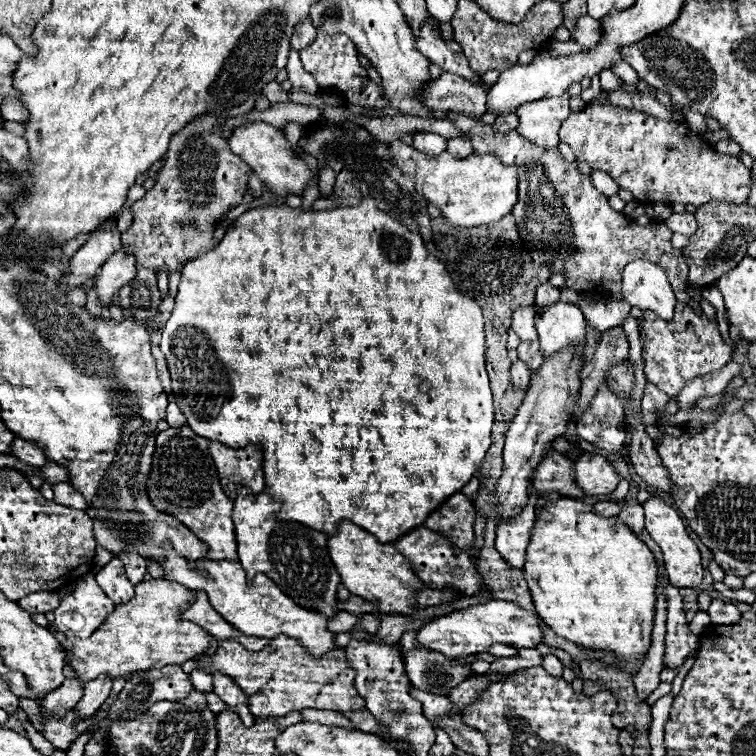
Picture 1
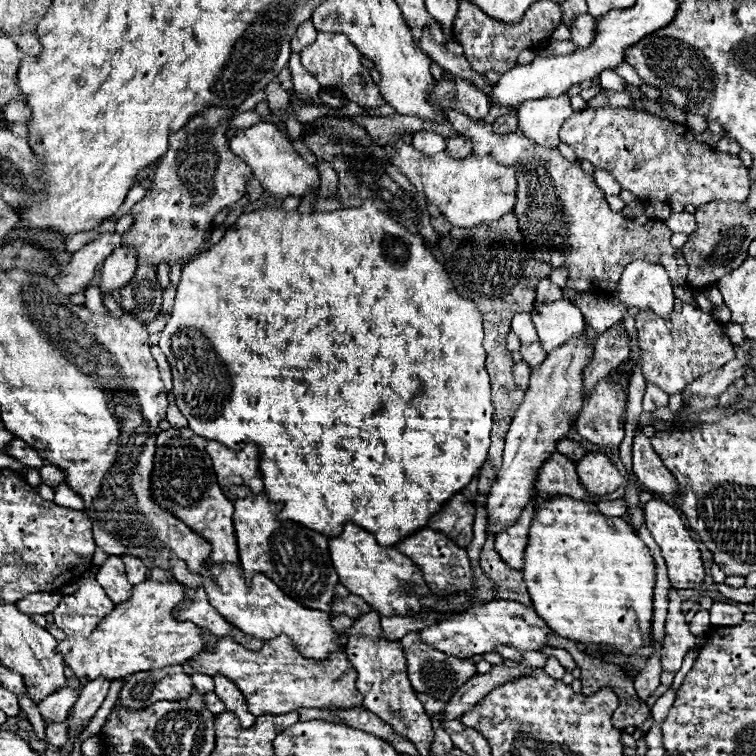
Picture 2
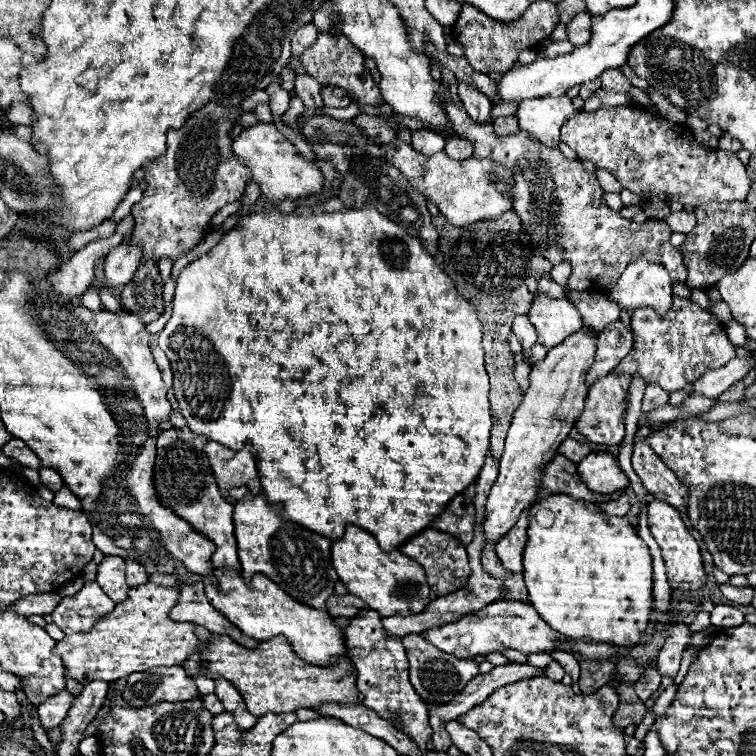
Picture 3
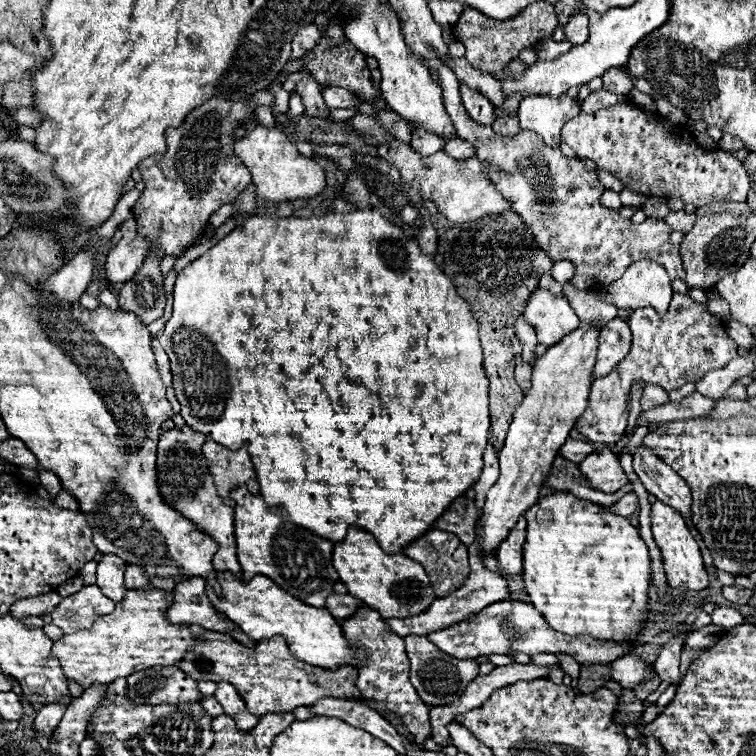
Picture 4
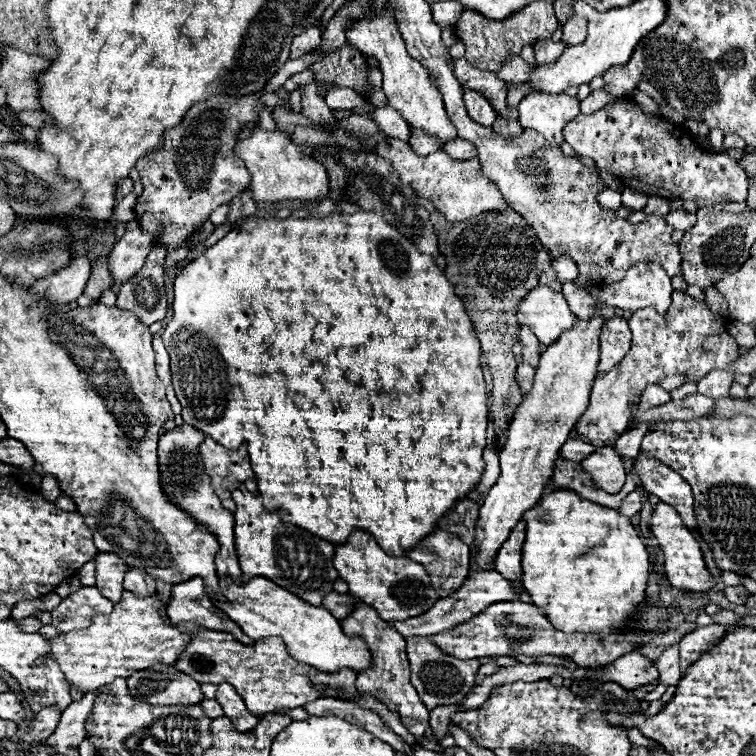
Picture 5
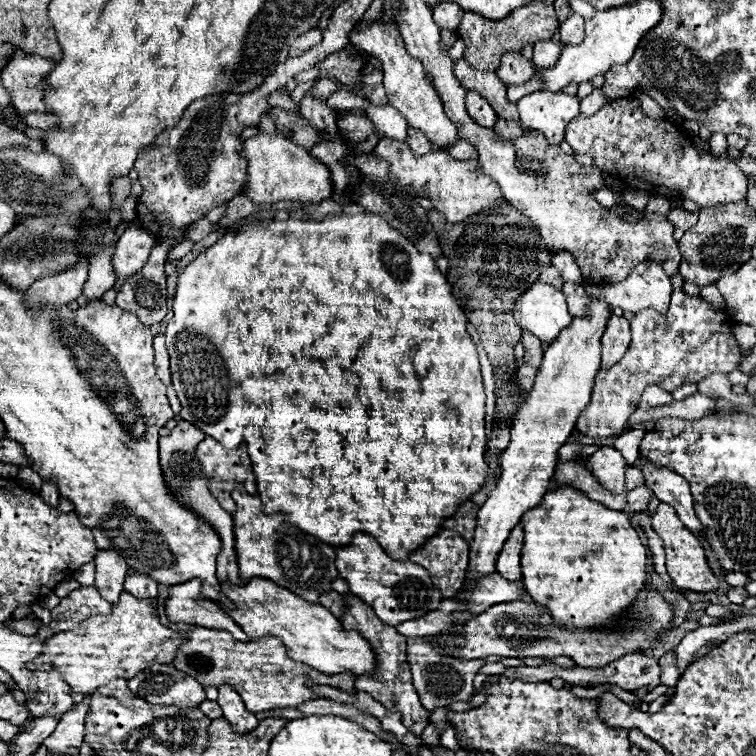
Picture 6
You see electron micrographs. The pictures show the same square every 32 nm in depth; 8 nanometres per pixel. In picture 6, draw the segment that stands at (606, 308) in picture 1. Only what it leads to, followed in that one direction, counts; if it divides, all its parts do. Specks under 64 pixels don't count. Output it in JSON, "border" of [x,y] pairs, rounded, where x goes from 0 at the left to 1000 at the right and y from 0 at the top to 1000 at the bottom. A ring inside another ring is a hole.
{"border":[[[749,373],[743,386],[749,392],[749,399],[751,399],[751,407],[754,407],[757,418],[778,418],[778,405],[783,402],[786,394],[778,392],[775,384],[767,376]]]}

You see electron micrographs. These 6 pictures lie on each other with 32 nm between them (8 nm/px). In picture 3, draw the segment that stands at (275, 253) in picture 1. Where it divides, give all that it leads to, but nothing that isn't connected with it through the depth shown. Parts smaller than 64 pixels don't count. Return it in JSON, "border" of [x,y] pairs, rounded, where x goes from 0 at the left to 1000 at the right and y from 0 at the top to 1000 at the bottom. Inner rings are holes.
{"border":[[[489,267],[481,275],[466,275],[466,278],[455,278],[455,280],[439,280],[439,283],[410,283],[410,286],[392,286],[392,283],[370,283],[370,280],[339,280],[339,283],[328,283],[320,286],[315,291],[315,296],[299,307],[294,312],[294,317],[278,328],[272,336],[267,336],[262,344],[251,347],[235,368],[233,376],[233,392],[230,392],[230,407],[228,407],[228,421],[222,423],[220,434],[212,439],[212,450],[209,450],[212,460],[217,460],[217,468],[222,471],[225,481],[228,481],[228,495],[230,495],[230,524],[235,529],[238,545],[241,550],[249,556],[249,566],[259,574],[272,577],[275,582],[291,585],[299,593],[307,595],[317,595],[323,587],[333,587],[336,601],[339,601],[339,614],[341,614],[341,627],[347,635],[347,651],[352,656],[352,661],[357,667],[373,667],[376,677],[373,684],[376,688],[386,688],[392,693],[399,693],[402,698],[410,698],[415,704],[421,704],[423,709],[431,709],[437,714],[444,714],[455,706],[455,698],[460,693],[476,696],[481,701],[487,701],[489,706],[495,706],[495,712],[500,714],[500,720],[508,728],[526,728],[529,720],[534,720],[534,714],[550,709],[553,704],[563,701],[569,688],[574,688],[577,677],[587,675],[587,667],[593,667],[593,661],[598,661],[598,656],[611,653],[611,648],[616,648],[635,627],[635,619],[640,614],[646,590],[648,590],[648,529],[646,529],[646,519],[648,519],[648,508],[646,508],[646,495],[640,489],[640,463],[638,463],[638,429],[632,423],[632,413],[630,407],[614,397],[595,365],[585,357],[582,349],[577,349],[577,344],[558,328],[556,317],[542,312],[532,299],[526,299],[524,294],[519,294],[516,288],[511,288],[508,283],[503,283]]]}

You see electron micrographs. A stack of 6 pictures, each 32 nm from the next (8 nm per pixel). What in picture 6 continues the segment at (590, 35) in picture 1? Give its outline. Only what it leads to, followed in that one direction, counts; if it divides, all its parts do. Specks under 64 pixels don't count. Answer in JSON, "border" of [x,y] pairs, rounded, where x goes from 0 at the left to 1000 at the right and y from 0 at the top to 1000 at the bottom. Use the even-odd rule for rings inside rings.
{"border":[[[757,19],[751,26],[741,32],[741,53],[743,58],[767,58],[772,53],[774,28],[766,19]]]}

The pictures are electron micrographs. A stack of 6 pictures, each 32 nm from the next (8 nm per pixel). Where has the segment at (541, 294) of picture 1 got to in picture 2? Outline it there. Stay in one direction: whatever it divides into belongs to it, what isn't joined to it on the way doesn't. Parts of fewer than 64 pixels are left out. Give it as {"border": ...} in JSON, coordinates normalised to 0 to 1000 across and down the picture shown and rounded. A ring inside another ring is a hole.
{"border":[[[717,370],[709,381],[709,399],[730,399],[743,394],[743,381],[728,376],[728,370]]]}

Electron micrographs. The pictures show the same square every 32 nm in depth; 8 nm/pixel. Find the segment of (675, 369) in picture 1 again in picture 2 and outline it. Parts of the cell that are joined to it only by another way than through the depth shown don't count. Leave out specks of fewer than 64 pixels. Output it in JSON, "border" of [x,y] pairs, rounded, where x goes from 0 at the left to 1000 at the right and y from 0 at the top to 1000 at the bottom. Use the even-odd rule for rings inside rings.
{"border":[[[894,397],[884,423],[868,418],[862,410],[847,410],[841,415],[841,434],[852,500],[873,511],[884,521],[902,519],[923,497],[952,489],[963,476],[971,474],[971,458],[955,442],[950,423],[937,418],[918,402]]]}

